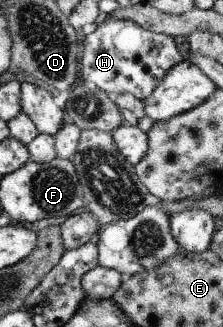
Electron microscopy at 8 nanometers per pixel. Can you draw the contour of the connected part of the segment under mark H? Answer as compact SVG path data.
M104 20L84 36L80 56L80 78L106 94L128 92L143 101L160 84L168 68L184 60L172 37L138 26L131 20Z

